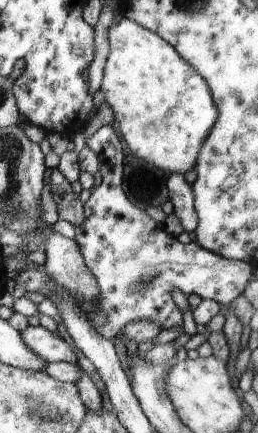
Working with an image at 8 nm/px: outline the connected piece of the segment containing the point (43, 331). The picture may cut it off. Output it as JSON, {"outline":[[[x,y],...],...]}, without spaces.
{"outline":[[[29,325],[21,333],[25,343],[47,363],[78,363],[79,357],[73,352],[73,347],[59,334],[48,330],[46,327]]]}

